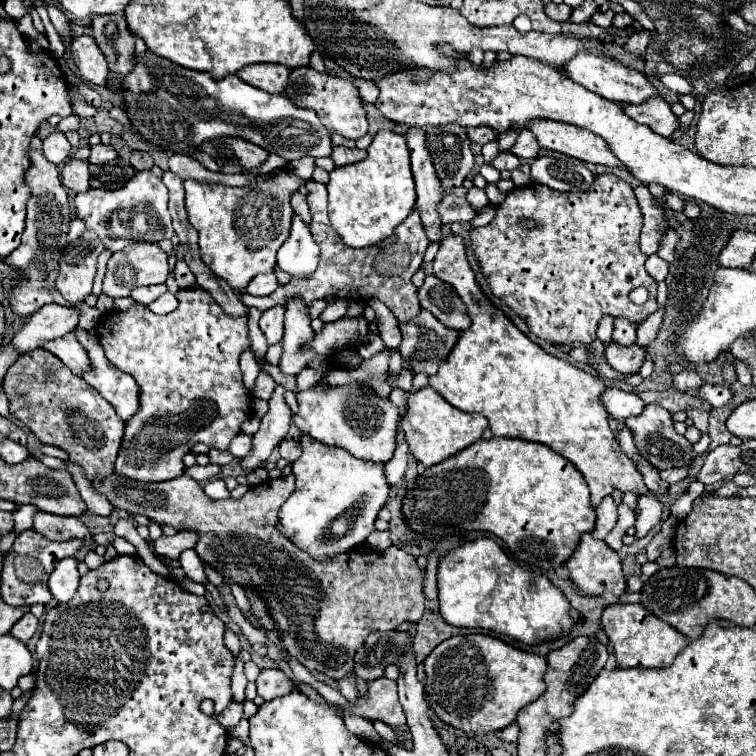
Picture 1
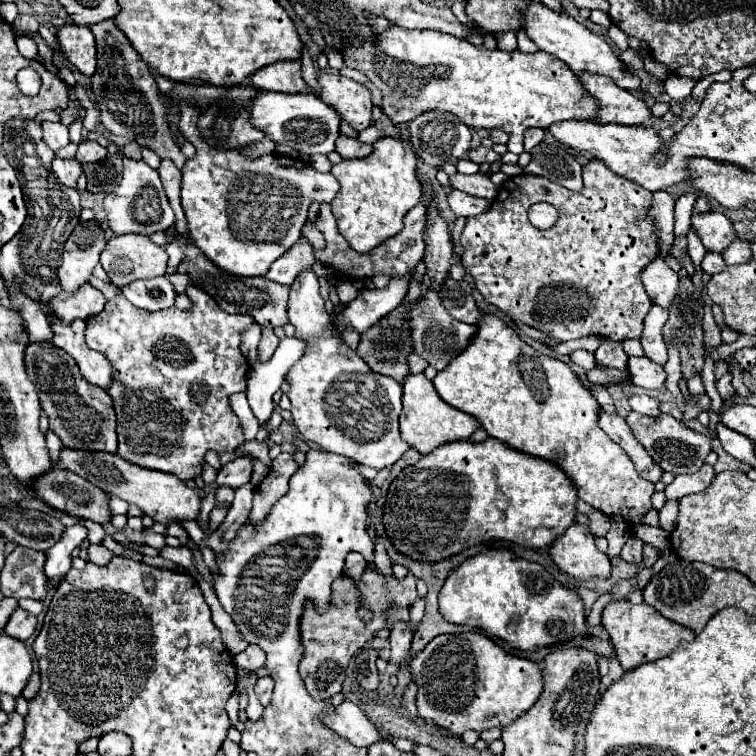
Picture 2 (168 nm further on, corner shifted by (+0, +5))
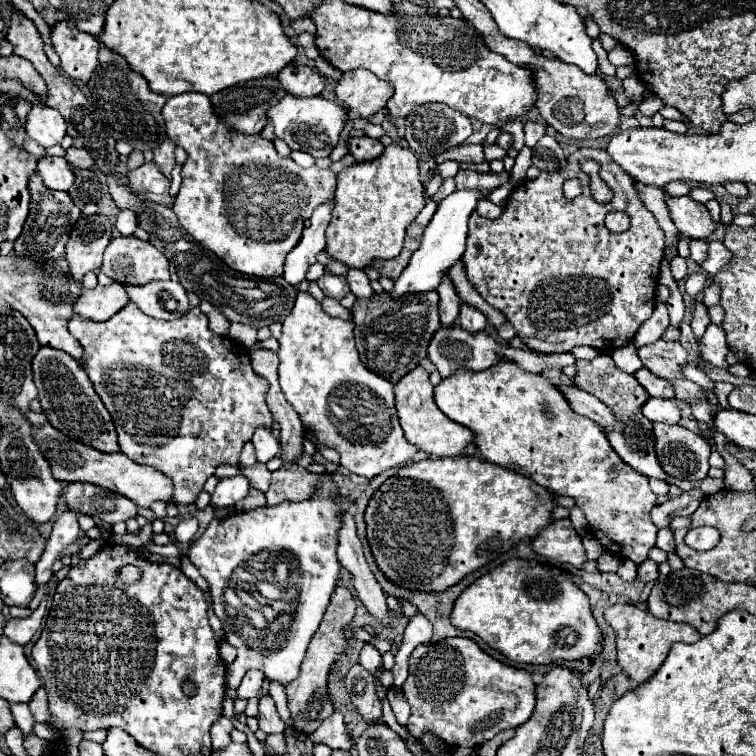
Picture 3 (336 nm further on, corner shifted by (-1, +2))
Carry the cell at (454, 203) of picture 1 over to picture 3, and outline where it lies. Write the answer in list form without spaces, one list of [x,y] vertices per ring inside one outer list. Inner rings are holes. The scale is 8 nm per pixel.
[[[480,200],[478,206],[476,206],[476,212],[480,216],[486,216],[486,218],[498,218],[500,212],[502,212],[502,206],[496,206],[494,202],[490,200]]]

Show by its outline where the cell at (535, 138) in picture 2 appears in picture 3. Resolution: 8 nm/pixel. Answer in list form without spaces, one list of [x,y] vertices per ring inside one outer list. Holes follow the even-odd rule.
[[[524,122],[524,132],[526,132],[526,146],[532,148],[546,134],[546,126],[536,122]]]

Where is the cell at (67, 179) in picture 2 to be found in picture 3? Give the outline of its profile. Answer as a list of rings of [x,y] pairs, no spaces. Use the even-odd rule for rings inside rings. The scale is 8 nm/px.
[[[44,156],[38,160],[36,168],[50,190],[68,190],[74,184],[74,172],[68,168],[68,162],[60,156]]]

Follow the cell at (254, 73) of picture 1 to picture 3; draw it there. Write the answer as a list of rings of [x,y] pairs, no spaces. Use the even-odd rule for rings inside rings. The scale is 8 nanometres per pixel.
[[[300,62],[288,64],[284,70],[278,72],[278,78],[280,78],[280,84],[284,86],[284,90],[296,98],[318,96],[324,88],[324,78]]]

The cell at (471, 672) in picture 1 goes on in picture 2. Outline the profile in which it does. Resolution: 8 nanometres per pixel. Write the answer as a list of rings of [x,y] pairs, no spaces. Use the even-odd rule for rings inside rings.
[[[469,631],[439,635],[409,661],[411,679],[417,683],[419,717],[461,737],[467,729],[477,733],[507,727],[525,713],[541,695],[541,669],[535,661],[505,653],[489,637]]]

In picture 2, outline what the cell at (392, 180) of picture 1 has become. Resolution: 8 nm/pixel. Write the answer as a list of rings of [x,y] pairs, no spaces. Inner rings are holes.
[[[383,137],[373,147],[375,151],[369,157],[347,159],[331,169],[341,183],[339,195],[331,201],[331,209],[339,233],[357,253],[369,253],[385,239],[395,237],[403,229],[403,217],[421,201],[423,195],[421,183],[415,177],[415,153],[409,143]]]

